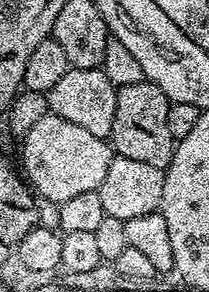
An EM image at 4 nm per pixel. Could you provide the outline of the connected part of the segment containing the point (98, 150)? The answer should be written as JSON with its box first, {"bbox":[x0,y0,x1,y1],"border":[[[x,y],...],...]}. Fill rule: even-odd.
{"bbox":[23,113,115,203],"border":[[[51,113],[45,114],[43,120],[37,121],[35,128],[31,128],[31,132],[24,134],[23,142],[24,175],[40,197],[58,203],[100,188],[115,156],[112,145],[106,139],[94,136],[92,132],[87,132],[87,128],[79,128],[79,124],[71,124],[71,120],[63,120]]]}

